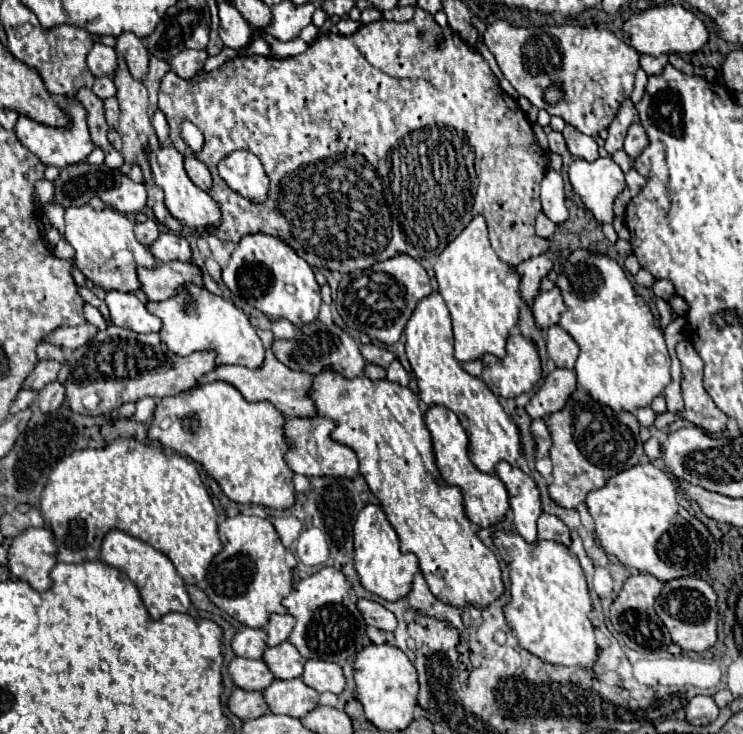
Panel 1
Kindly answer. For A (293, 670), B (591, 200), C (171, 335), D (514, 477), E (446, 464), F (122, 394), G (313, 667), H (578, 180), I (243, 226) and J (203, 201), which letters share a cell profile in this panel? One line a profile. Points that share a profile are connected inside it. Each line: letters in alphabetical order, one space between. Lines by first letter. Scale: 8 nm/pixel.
A
B H
C
D
E
F
G
I
J

